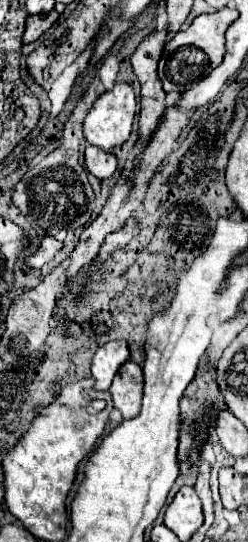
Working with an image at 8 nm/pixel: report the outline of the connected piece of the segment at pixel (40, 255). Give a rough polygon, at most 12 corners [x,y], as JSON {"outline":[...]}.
{"outline":[[44,237],[38,253],[28,257],[30,267],[40,269],[50,263],[62,243]]}

